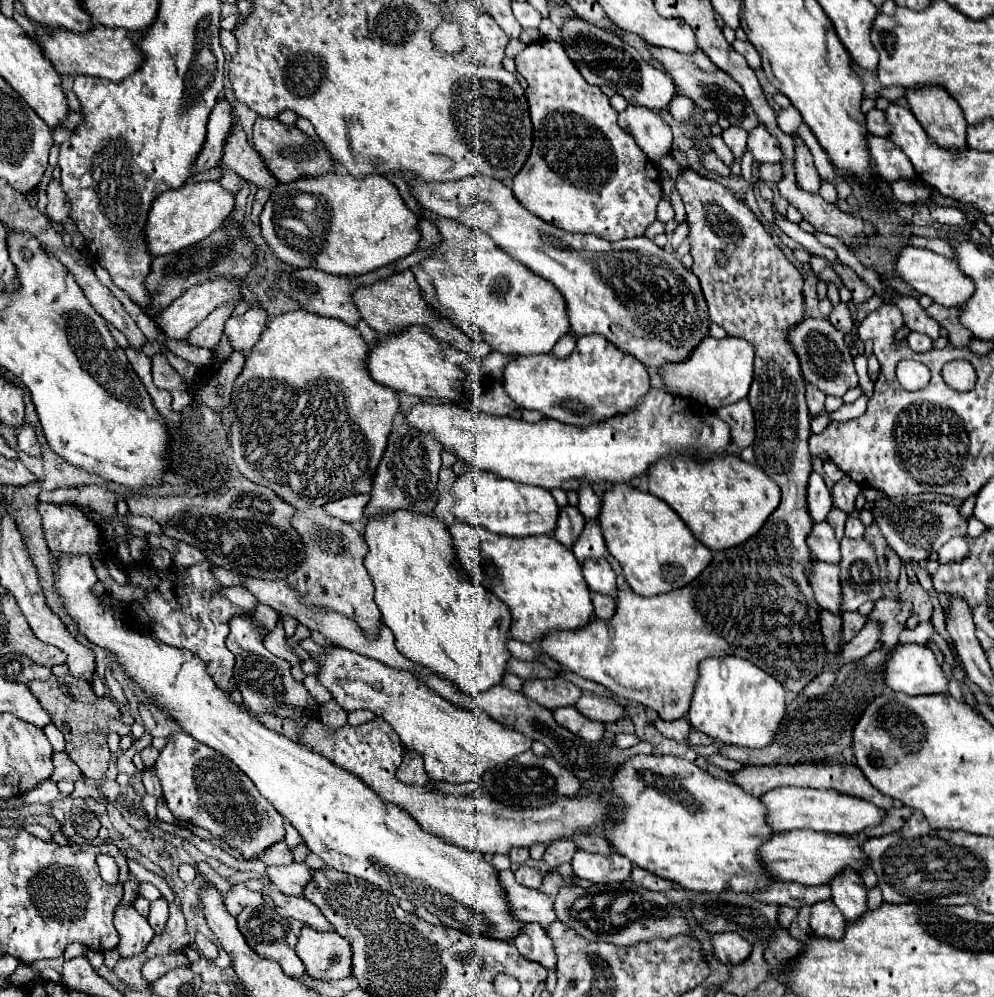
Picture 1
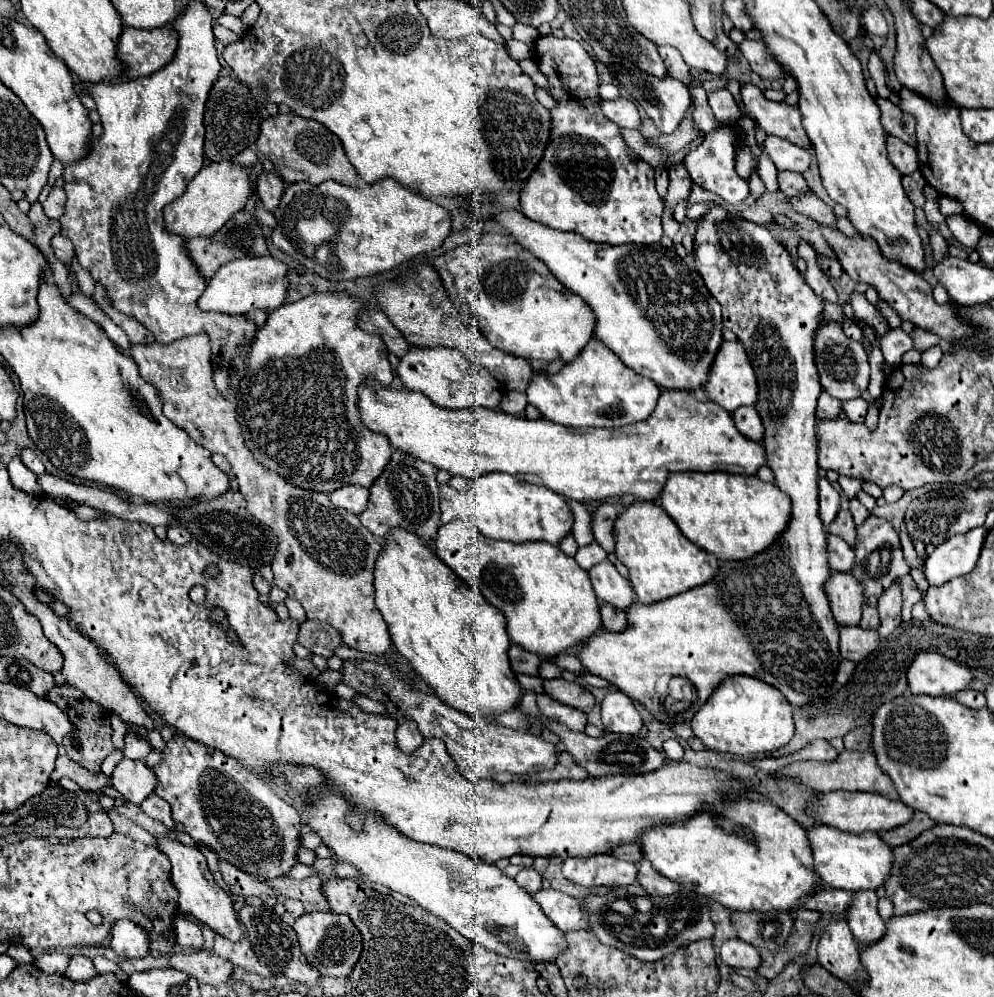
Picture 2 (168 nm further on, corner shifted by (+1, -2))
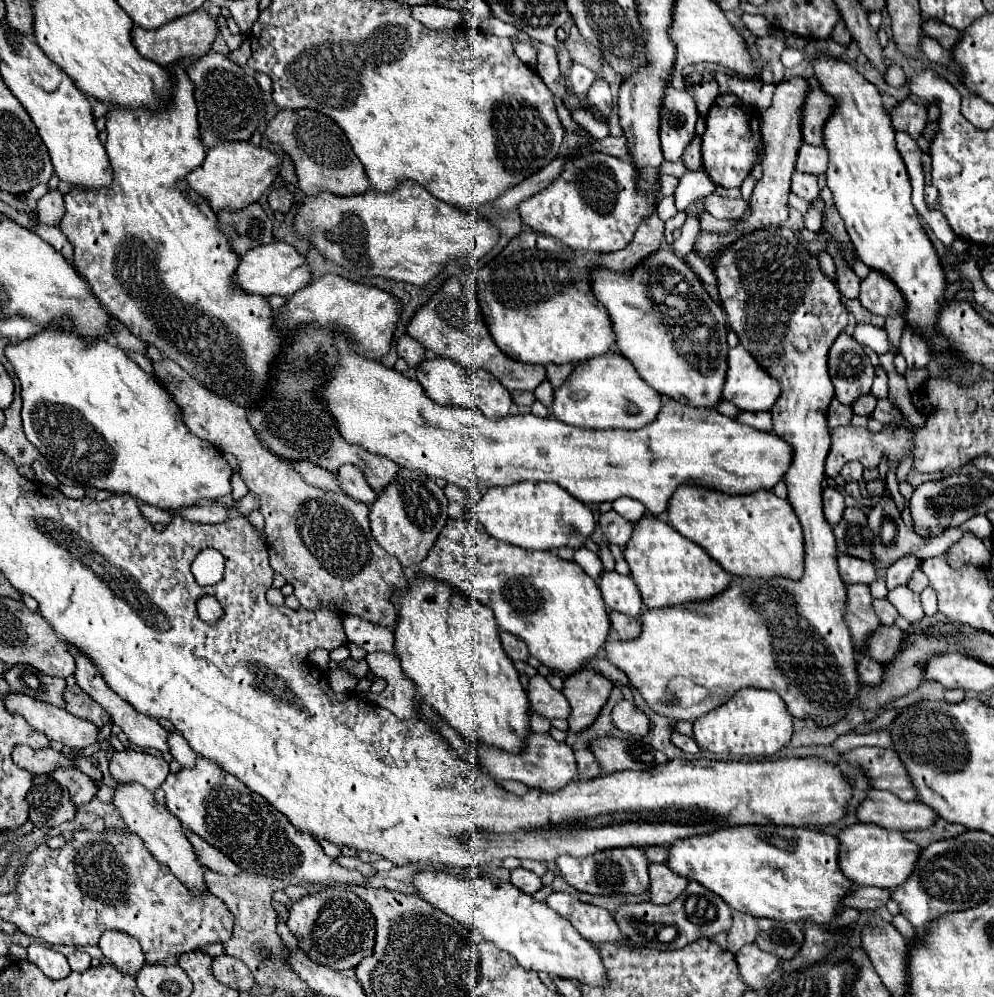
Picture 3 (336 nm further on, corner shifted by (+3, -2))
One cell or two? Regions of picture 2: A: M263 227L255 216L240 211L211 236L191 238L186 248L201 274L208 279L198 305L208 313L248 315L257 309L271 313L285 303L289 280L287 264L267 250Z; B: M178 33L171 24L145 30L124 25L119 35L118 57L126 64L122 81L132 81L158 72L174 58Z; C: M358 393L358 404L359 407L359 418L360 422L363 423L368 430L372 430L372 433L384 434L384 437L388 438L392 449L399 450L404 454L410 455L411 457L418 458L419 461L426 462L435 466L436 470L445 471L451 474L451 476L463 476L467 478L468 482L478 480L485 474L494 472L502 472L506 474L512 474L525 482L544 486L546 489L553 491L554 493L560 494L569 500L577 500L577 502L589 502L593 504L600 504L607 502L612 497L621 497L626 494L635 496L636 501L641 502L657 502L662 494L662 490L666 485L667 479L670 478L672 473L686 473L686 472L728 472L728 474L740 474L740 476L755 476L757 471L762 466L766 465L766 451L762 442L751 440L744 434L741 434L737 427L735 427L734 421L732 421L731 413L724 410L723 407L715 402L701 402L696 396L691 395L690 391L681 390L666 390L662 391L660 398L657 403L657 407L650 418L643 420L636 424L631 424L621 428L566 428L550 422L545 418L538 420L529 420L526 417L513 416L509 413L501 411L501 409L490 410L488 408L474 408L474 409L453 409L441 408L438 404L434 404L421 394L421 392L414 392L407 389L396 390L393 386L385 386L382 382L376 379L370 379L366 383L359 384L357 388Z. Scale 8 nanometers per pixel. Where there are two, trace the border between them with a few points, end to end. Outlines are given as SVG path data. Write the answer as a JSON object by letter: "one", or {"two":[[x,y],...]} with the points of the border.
{"A":{"two":[[269,254],[248,255],[232,259],[208,279]]},"B":"one","C":"one"}

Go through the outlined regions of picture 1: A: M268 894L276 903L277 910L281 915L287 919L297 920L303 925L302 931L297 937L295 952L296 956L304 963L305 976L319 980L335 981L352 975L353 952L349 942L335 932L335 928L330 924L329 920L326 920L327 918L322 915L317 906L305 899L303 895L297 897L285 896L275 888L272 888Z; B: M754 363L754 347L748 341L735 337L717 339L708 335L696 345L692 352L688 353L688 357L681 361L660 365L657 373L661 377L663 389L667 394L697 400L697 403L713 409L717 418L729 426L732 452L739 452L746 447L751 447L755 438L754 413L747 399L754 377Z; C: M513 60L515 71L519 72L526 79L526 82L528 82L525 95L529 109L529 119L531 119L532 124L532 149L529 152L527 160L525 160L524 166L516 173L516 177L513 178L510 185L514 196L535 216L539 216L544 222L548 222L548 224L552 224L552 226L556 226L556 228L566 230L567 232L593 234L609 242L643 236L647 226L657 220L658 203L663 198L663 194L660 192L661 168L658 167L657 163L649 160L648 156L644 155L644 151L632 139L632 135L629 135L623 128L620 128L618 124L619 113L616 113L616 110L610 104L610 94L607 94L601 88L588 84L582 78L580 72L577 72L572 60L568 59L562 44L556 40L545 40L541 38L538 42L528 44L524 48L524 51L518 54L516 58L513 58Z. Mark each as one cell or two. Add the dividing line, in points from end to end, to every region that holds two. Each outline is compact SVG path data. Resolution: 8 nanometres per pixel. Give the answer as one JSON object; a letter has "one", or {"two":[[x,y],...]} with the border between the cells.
{"A":{"two":[[303,925],[305,924],[315,931],[334,932]]},"B":{"two":[[746,398],[744,397],[738,401],[713,409]]},"C":"one"}

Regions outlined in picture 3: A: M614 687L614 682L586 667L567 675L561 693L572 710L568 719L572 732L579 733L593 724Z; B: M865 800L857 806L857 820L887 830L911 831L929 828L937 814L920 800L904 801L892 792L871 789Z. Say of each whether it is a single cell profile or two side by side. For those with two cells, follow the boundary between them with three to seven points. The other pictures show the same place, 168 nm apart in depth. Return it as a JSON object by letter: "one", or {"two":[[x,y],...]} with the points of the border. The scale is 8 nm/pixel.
{"A":"one","B":"one"}

